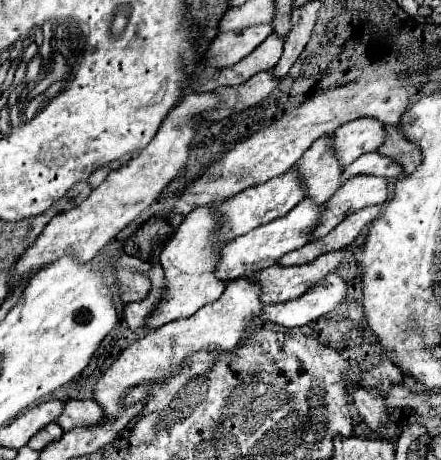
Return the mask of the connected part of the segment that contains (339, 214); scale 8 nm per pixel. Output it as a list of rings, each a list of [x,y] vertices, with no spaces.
[[[356,175],[350,177],[348,183],[328,199],[328,211],[324,219],[320,221],[320,227],[316,229],[316,237],[324,237],[330,233],[344,217],[348,217],[352,211],[358,211],[360,207],[368,205],[380,205],[388,197],[388,179],[378,175]]]

